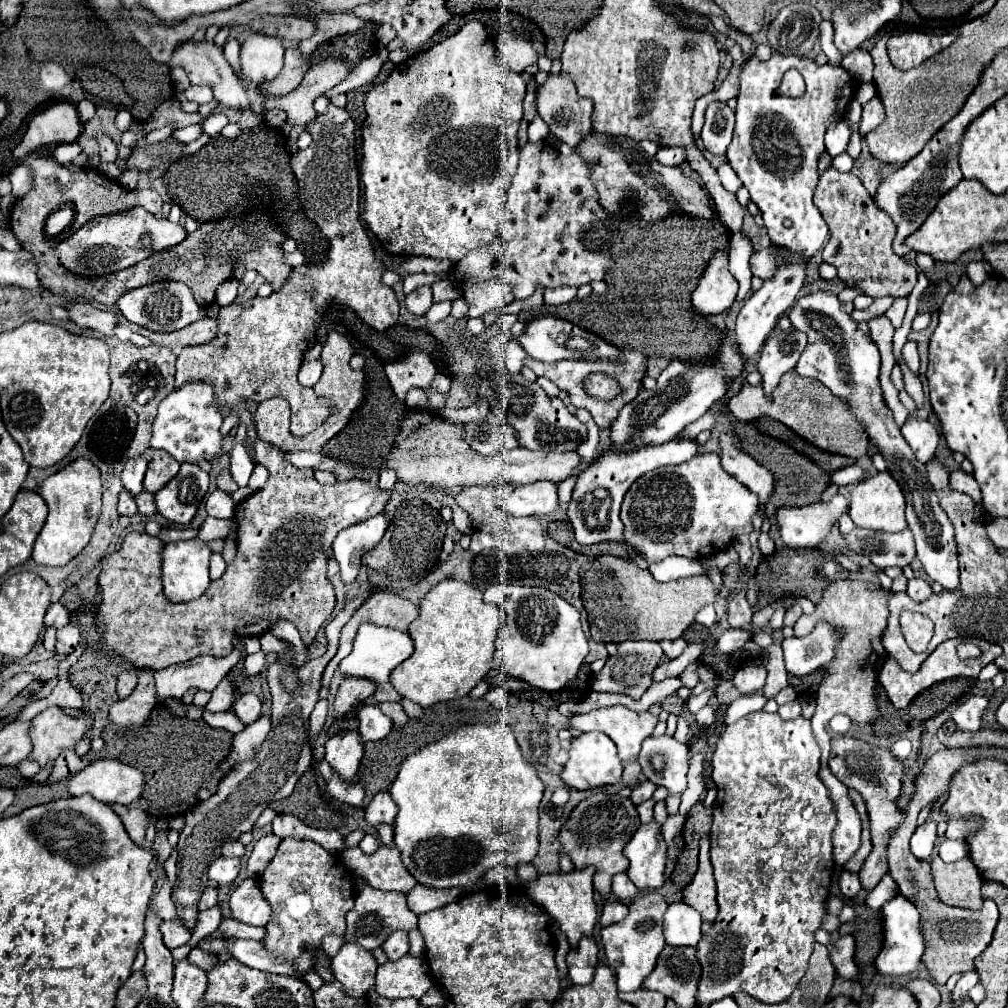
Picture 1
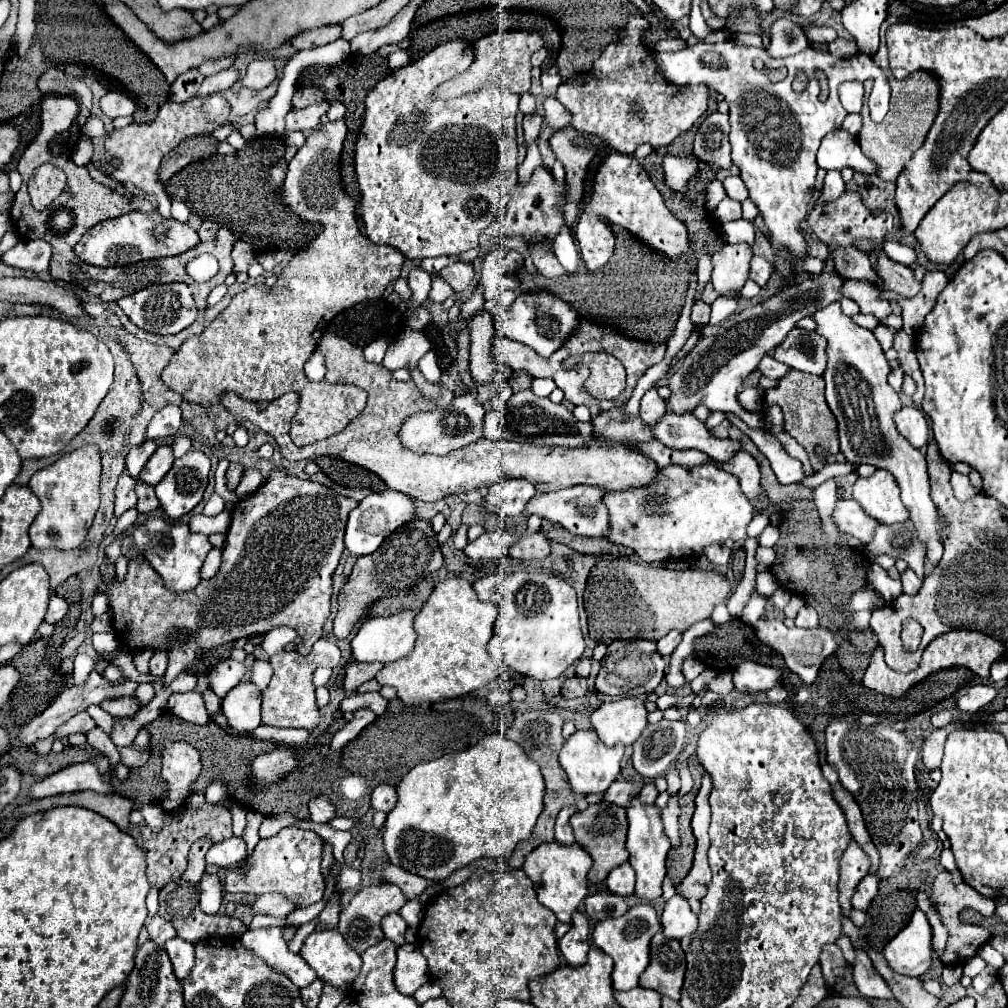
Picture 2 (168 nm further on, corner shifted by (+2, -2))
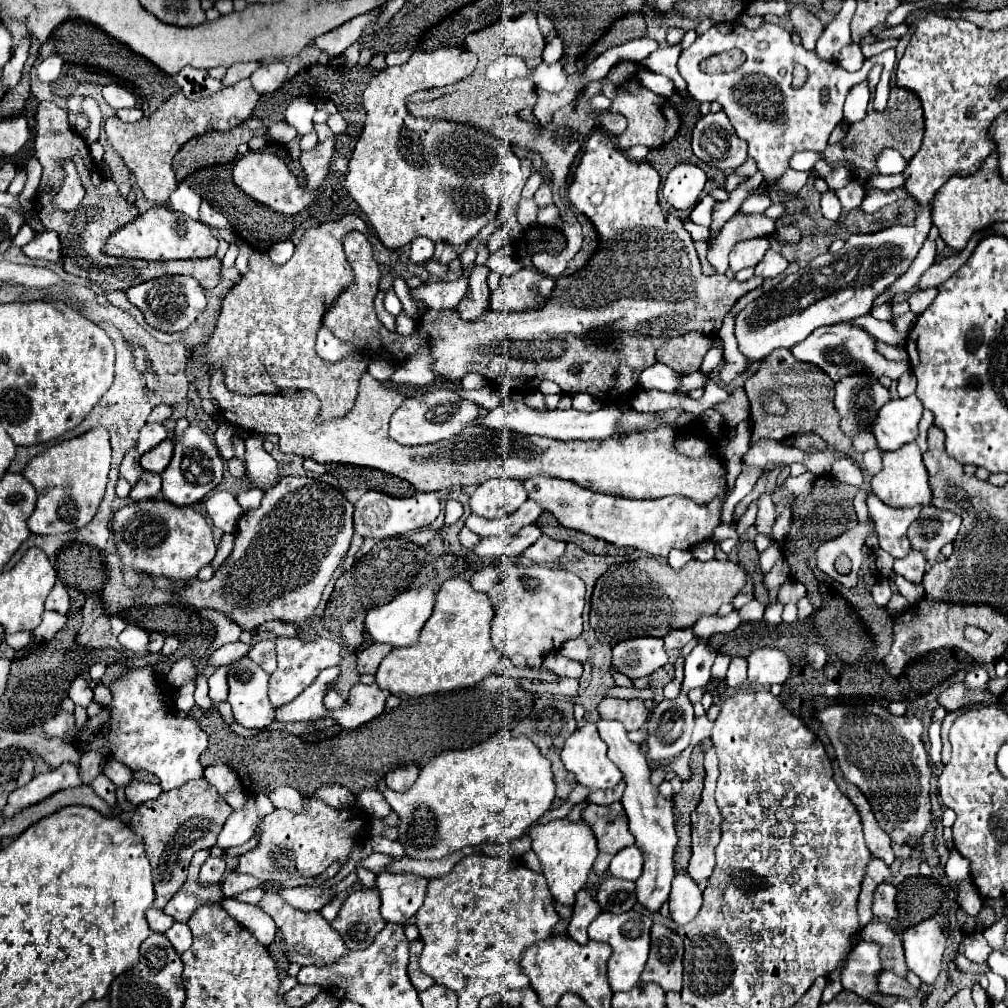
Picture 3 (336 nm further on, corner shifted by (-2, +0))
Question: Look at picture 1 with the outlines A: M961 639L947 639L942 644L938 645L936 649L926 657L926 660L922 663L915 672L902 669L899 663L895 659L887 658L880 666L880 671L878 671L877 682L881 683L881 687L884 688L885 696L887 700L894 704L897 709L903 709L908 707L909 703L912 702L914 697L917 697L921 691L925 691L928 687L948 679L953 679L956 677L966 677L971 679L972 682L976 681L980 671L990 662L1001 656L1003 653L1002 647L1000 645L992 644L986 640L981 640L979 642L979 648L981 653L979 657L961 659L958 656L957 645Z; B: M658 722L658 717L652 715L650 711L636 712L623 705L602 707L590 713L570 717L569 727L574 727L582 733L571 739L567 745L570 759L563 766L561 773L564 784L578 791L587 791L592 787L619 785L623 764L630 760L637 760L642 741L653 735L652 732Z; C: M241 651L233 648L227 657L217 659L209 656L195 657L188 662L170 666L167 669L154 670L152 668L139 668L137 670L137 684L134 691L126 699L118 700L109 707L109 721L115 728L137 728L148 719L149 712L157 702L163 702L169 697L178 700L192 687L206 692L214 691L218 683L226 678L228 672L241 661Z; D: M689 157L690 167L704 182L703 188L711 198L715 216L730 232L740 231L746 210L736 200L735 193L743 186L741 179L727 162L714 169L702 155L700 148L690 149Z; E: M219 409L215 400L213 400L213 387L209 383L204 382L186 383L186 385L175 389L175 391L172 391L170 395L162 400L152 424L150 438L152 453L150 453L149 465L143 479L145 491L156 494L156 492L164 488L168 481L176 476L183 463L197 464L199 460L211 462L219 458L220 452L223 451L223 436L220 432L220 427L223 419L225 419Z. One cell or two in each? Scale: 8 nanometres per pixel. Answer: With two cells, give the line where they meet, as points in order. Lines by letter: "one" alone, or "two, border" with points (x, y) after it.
A: one
B: two, border (582, 732), (603, 732), (613, 742), (619, 758), (624, 762)
C: two, border (156, 671), (154, 674), (154, 694), (157, 701)
D: two, border (717, 169), (716, 174), (722, 186), (734, 193)
E: two, border (152, 450), (156, 448), (165, 450), (181, 463)

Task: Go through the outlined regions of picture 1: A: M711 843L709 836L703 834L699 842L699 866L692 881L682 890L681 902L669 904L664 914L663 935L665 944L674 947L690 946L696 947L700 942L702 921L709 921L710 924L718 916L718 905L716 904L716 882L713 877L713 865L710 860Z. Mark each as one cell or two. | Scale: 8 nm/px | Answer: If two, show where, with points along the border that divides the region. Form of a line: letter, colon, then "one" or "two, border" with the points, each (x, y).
A: two, border (681, 902), (691, 906), (702, 920)

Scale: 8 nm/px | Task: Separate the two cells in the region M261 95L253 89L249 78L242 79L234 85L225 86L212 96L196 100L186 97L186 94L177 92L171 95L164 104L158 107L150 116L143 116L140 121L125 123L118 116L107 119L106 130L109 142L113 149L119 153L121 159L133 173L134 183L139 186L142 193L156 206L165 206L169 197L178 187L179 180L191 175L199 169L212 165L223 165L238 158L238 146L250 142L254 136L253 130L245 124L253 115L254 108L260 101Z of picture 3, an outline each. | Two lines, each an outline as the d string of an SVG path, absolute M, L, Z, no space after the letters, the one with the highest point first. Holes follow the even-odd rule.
M249 78L225 86L225 89L212 96L196 100L177 92L150 116L143 116L140 121L125 123L118 116L107 119L108 144L119 153L126 166L130 168L134 183L139 186L146 199L153 201L156 206L165 206L172 191L179 185L179 179L173 170L173 160L180 148L190 139L203 133L225 132L245 123L253 115L260 99L261 95L253 89Z
M243 123L229 129L229 131L211 131L190 139L190 141L180 148L180 151L178 151L178 154L176 154L173 160L173 170L177 179L185 180L186 176L205 167L233 162L238 158L238 146L241 143L245 144L250 142L252 137L255 137L253 130L249 129L248 126Z

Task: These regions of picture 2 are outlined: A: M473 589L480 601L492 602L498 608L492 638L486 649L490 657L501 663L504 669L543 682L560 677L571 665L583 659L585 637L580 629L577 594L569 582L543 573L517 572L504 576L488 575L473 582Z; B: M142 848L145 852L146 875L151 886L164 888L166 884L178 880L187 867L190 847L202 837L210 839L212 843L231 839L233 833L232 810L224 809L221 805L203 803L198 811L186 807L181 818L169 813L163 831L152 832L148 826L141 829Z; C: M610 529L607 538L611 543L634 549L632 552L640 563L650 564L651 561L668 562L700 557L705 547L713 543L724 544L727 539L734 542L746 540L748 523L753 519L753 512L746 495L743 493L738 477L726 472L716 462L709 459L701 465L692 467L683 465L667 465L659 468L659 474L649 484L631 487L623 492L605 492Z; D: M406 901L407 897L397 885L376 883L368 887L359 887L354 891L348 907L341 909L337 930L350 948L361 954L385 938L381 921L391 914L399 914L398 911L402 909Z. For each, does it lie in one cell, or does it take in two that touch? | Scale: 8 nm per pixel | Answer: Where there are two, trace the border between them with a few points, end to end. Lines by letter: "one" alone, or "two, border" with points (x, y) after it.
A: one
B: one
C: one
D: one

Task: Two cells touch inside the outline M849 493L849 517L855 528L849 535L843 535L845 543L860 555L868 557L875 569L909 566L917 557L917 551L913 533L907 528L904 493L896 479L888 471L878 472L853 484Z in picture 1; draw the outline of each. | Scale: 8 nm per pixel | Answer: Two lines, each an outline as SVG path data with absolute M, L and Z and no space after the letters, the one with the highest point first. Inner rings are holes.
M882 471L873 477L863 478L849 489L849 517L855 527L871 529L871 531L899 532L907 528L905 519L905 498L904 493L896 482L896 479Z
M855 527L849 535L843 535L843 539L852 550L868 557L875 569L896 565L904 568L917 557L915 539L909 528L883 532Z

